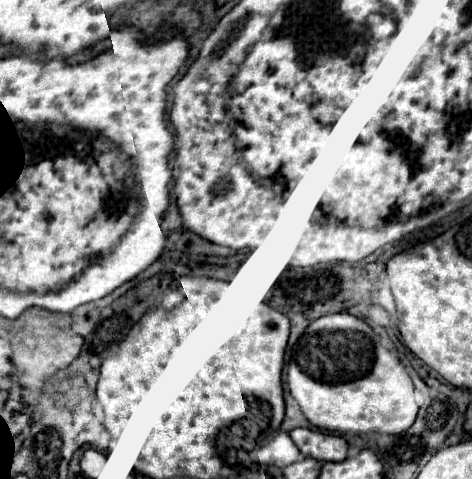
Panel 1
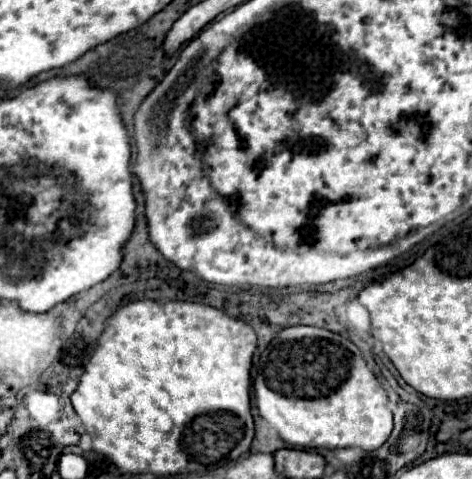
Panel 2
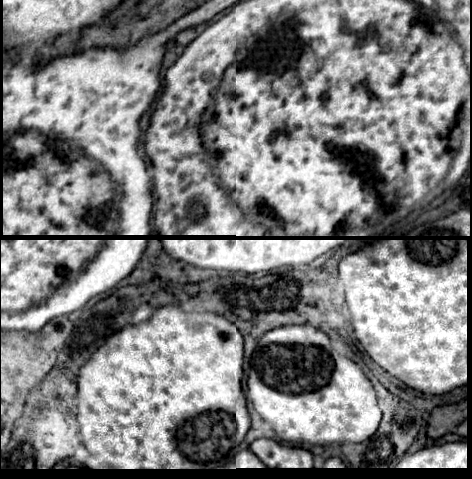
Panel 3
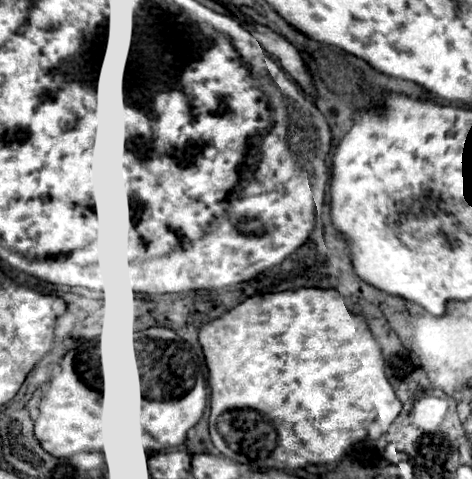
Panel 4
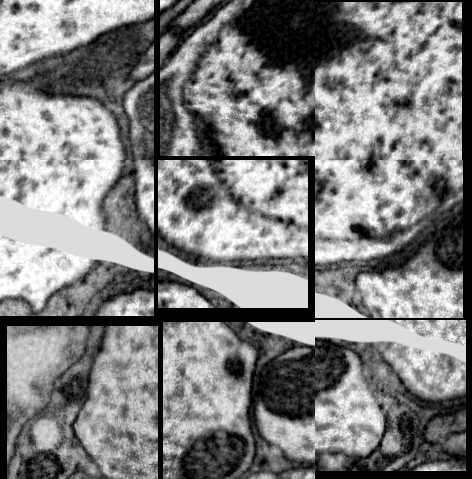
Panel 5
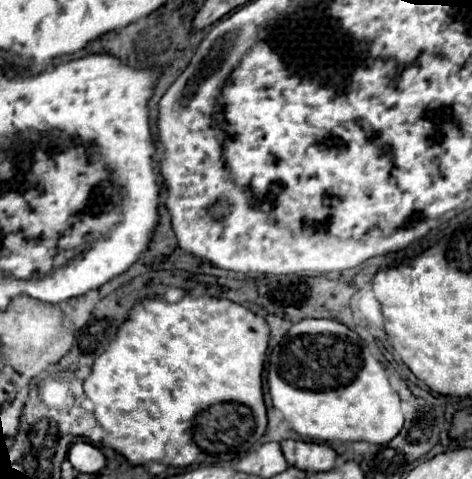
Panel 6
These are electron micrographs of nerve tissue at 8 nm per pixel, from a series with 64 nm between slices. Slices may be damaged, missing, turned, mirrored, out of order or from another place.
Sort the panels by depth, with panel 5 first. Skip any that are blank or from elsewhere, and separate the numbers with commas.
5, 4, 2, 6, 1, 3

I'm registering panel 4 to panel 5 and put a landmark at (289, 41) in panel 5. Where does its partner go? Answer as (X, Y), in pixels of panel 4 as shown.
(162, 64)

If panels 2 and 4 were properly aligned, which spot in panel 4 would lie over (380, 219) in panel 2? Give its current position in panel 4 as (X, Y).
(39, 228)

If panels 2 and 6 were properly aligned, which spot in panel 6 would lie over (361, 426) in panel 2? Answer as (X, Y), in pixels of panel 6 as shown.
(372, 419)

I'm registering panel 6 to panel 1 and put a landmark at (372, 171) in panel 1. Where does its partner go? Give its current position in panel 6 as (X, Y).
(354, 178)

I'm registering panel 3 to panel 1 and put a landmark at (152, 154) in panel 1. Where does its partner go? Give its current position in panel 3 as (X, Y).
(122, 187)

